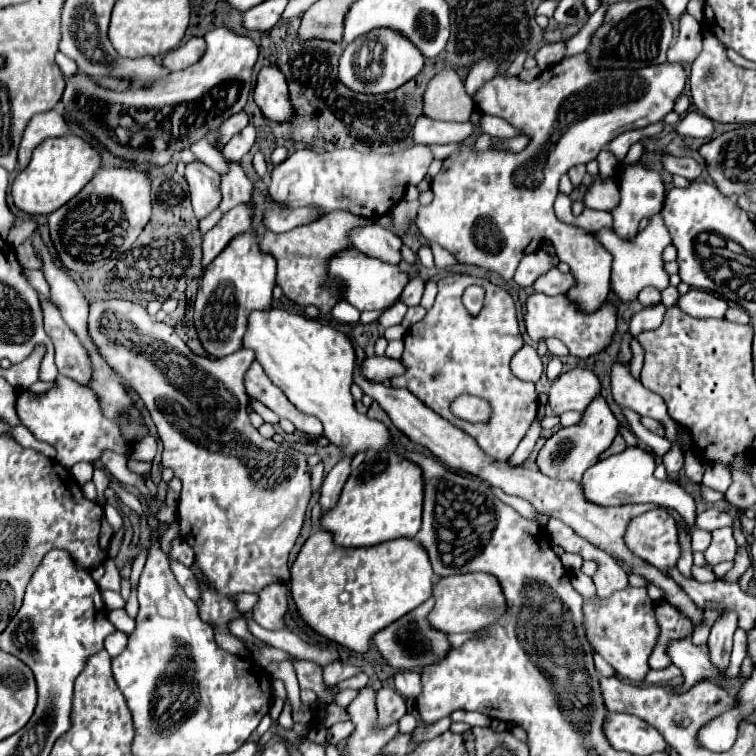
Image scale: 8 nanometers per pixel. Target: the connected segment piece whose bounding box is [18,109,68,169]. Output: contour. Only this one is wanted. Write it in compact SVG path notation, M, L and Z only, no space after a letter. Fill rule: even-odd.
M50 109L48 113L36 113L32 121L28 121L28 127L24 131L20 149L18 149L18 167L24 169L30 161L32 149L44 141L46 137L66 135L68 133L68 121L58 109Z

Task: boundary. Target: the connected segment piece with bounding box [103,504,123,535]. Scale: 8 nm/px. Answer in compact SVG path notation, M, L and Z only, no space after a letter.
M106 504L105 507L103 507L103 509L105 510L104 515L108 523L112 525L114 535L115 535L118 532L118 529L120 529L120 527L123 526L122 516L118 512L118 510L111 504Z

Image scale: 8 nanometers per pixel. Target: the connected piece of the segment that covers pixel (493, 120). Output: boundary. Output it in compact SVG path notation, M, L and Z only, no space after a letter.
M492 115L482 117L482 133L488 133L498 139L512 139L512 137L522 135L516 127L508 125L508 121L504 121L500 117L492 117Z

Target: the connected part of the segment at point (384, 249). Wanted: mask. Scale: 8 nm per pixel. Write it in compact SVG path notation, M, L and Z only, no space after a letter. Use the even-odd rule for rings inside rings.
M378 223L352 229L350 241L352 245L356 245L358 251L368 253L372 257L380 257L382 261L388 261L392 265L398 265L402 259L400 257L402 239Z

